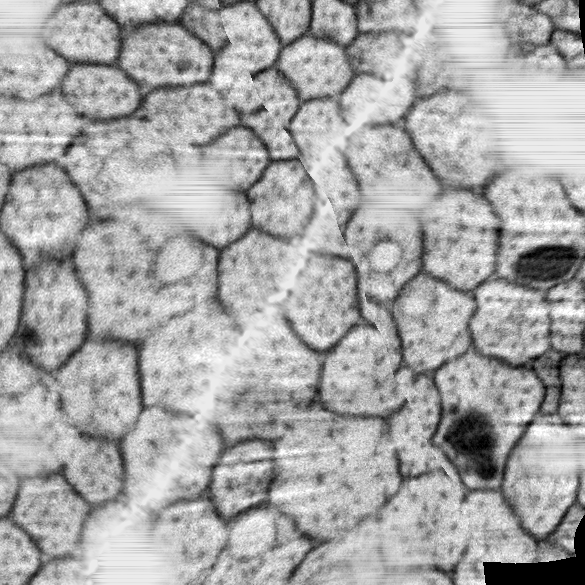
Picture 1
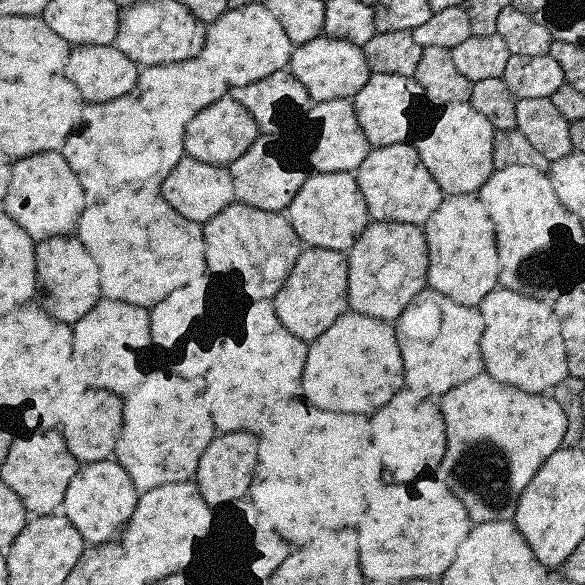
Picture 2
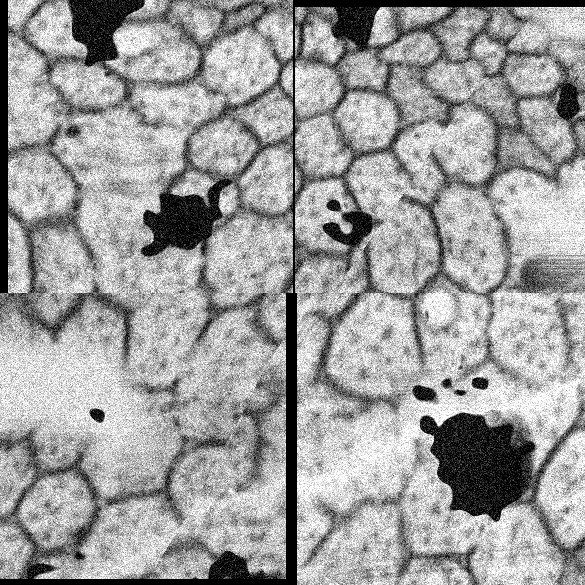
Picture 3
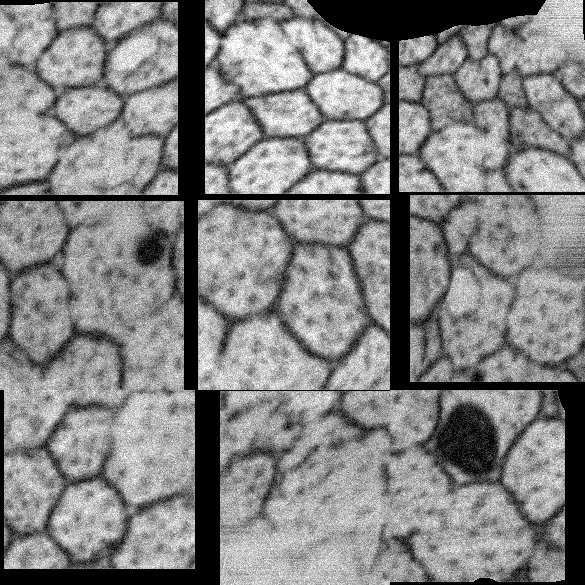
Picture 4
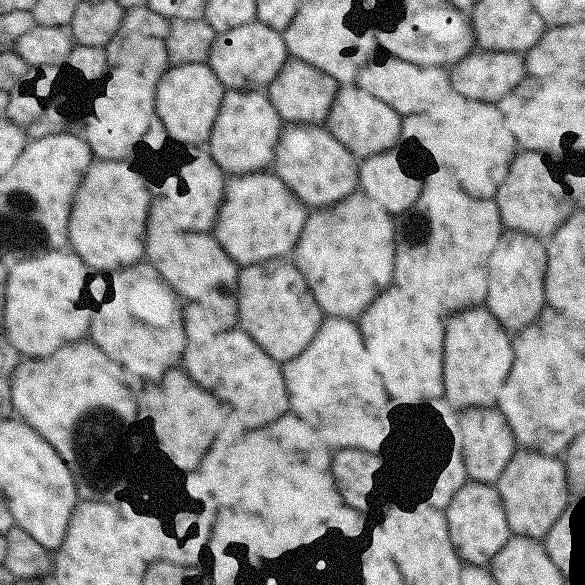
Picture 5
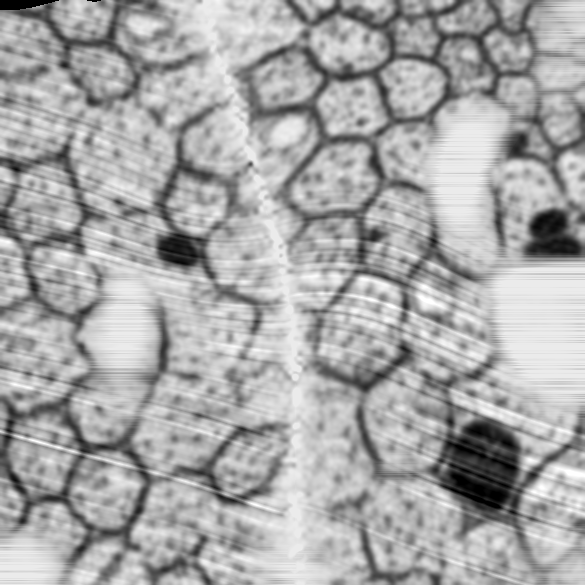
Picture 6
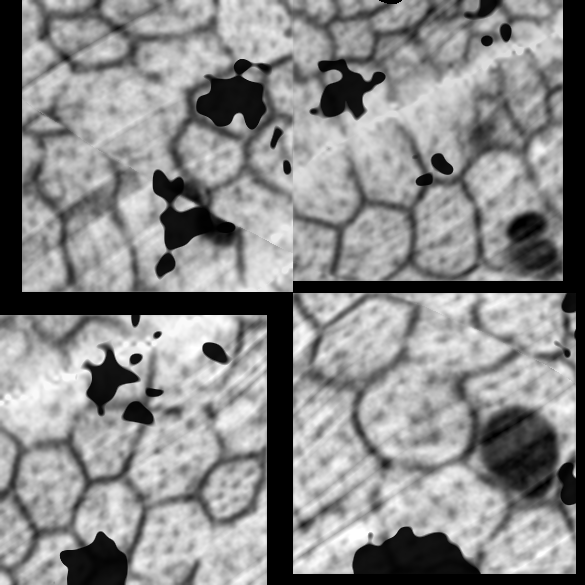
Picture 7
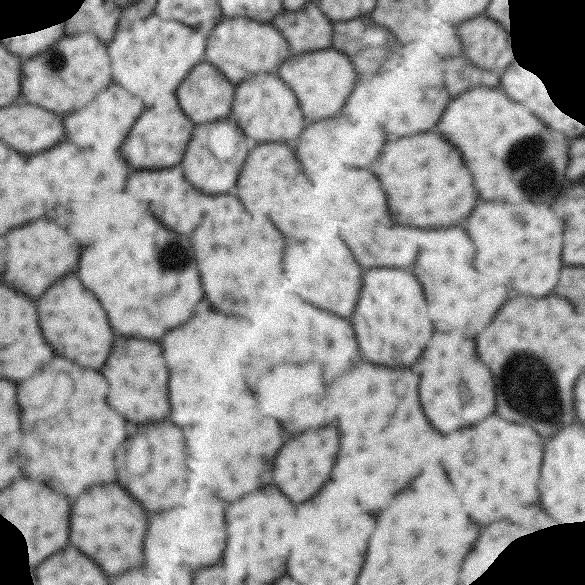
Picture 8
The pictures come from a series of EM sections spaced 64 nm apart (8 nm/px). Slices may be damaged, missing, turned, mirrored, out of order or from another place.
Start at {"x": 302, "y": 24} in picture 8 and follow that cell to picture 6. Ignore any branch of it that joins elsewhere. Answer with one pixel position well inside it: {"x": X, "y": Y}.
{"x": 416, "y": 38}

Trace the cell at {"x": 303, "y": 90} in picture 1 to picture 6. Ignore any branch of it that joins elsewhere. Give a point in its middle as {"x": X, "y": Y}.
{"x": 346, "y": 46}

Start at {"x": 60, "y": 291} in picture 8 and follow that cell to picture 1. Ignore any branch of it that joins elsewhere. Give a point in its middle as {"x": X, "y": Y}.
{"x": 53, "y": 327}

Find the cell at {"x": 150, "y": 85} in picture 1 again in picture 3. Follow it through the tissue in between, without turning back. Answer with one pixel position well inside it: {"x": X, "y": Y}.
{"x": 159, "y": 50}

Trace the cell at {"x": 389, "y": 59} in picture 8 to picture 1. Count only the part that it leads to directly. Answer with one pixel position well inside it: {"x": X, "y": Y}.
{"x": 438, "y": 68}

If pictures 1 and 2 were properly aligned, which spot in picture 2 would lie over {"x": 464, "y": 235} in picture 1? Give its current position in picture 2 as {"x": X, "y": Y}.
{"x": 462, "y": 244}

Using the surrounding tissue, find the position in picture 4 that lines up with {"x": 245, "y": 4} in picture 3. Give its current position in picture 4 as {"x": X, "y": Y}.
{"x": 267, "y": 1}

